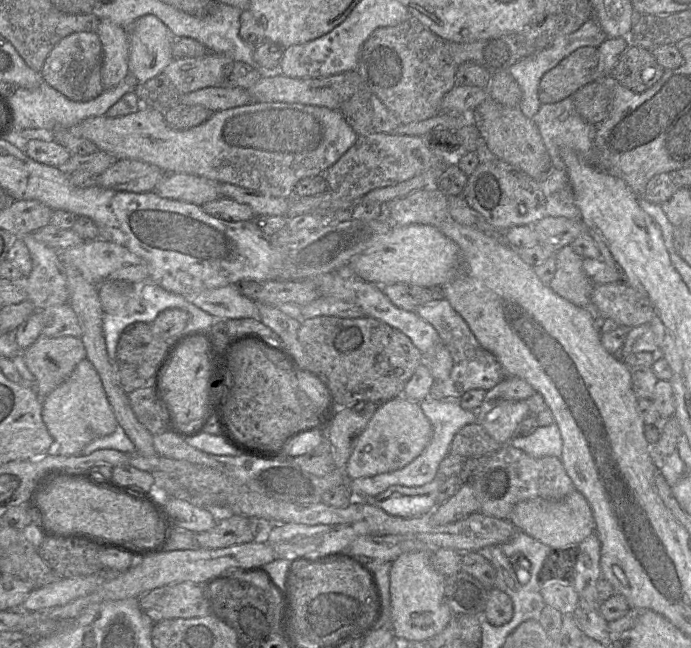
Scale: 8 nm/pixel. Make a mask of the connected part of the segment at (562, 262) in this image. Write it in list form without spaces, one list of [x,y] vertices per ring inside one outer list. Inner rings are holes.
[[[570,246],[561,248],[554,256],[556,271],[549,282],[549,287],[574,305],[589,308],[595,285],[584,271],[584,259]]]

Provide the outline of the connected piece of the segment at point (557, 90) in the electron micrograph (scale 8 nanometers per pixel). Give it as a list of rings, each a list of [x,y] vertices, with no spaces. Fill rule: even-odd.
[[[581,47],[547,71],[538,86],[541,104],[553,104],[572,97],[580,88],[598,79],[598,50]]]

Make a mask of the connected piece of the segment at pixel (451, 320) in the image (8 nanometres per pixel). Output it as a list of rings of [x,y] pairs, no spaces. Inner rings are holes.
[[[446,298],[418,307],[417,313],[424,321],[435,328],[453,361],[448,379],[444,381],[434,380],[428,398],[460,400],[469,390],[489,391],[506,378],[506,373],[497,358],[480,345],[468,324],[454,310]]]

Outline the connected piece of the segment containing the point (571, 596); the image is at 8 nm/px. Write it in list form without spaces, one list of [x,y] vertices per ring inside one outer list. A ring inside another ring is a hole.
[[[563,578],[545,581],[541,593],[546,605],[558,609],[563,615],[573,614],[579,606],[579,594],[571,579]]]

